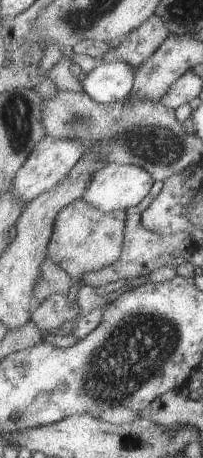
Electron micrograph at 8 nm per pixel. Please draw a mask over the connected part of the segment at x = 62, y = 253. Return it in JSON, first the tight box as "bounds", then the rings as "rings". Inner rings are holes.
{"bounds":[48,198,127,281],"rings":[[[83,198],[73,201],[57,216],[52,241],[48,245],[48,257],[65,269],[73,281],[83,280],[92,271],[111,267],[123,255],[127,220],[127,209],[107,213]]]}

